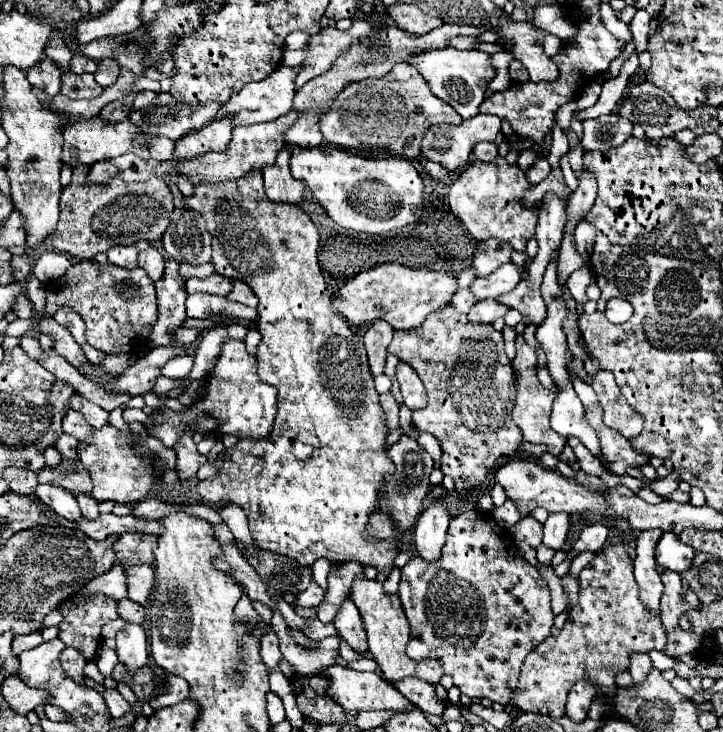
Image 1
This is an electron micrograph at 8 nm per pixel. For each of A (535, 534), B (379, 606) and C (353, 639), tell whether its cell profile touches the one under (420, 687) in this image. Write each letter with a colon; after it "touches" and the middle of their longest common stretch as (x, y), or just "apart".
A: apart
B: touches (415, 677)
C: apart

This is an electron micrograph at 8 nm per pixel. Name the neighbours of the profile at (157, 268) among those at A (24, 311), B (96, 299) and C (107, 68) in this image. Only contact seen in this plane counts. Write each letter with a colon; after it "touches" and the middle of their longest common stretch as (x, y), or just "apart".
A: apart
B: touches (146, 273)
C: apart

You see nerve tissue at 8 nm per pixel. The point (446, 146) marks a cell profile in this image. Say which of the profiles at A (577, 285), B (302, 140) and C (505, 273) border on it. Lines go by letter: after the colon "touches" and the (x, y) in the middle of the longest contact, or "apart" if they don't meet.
A: apart
B: apart
C: apart

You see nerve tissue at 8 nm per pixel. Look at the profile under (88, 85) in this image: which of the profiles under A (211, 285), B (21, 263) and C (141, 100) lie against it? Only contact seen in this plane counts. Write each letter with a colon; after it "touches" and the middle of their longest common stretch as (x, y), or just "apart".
A: apart
B: apart
C: apart

